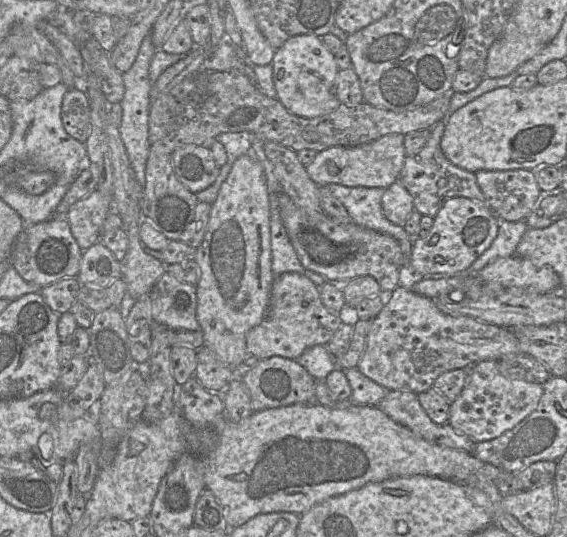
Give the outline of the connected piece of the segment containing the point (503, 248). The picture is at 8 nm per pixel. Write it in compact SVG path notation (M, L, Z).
M497 218L497 235L490 246L464 271L457 274L476 273L492 261L511 256L522 235L527 230L524 220L507 221Z

